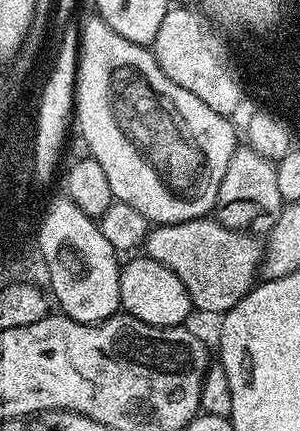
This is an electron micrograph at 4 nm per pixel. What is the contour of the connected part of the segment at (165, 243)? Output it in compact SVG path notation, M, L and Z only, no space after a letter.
M210 215L171 225L154 225L144 242L145 256L168 267L168 271L184 283L191 306L197 312L199 309L215 315L236 307L254 288L263 252L263 242L255 234L224 227Z

